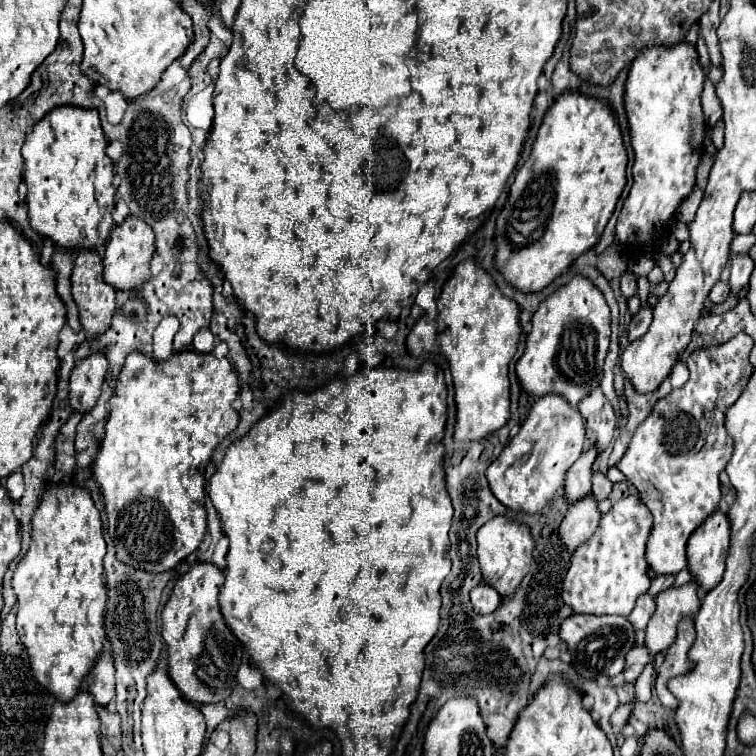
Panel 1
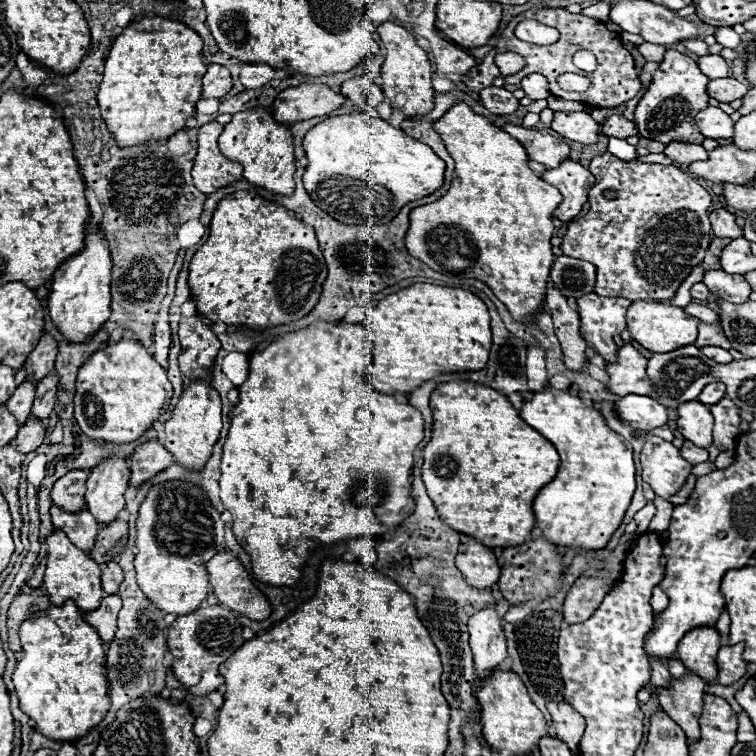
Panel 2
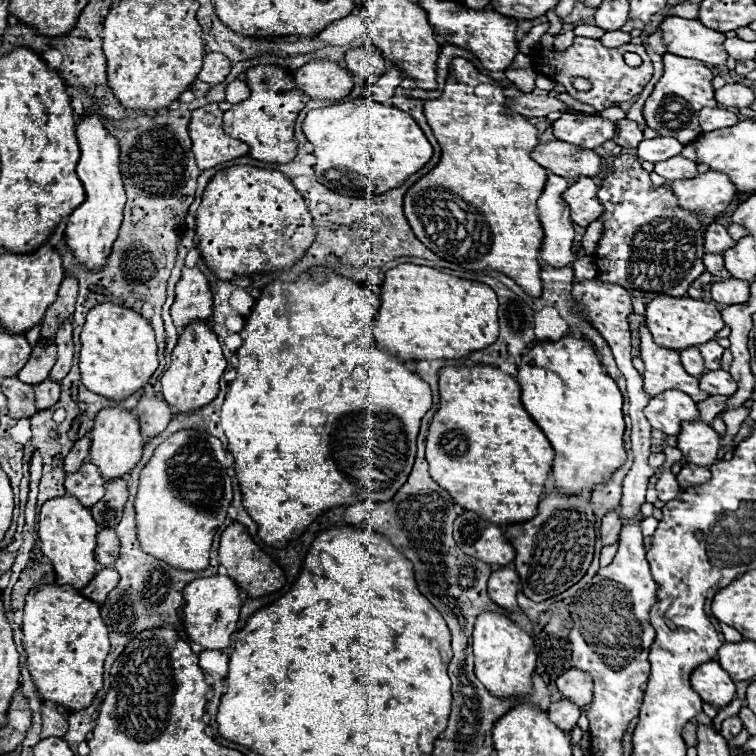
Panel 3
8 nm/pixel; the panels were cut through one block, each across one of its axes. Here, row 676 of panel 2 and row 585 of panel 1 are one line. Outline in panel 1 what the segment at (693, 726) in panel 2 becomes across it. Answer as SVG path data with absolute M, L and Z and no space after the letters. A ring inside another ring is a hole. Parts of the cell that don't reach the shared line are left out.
M690 580L684 586L666 588L656 596L658 608L646 628L646 642L644 642L652 656L662 650L668 650L668 646L676 640L678 622L698 612L700 608L700 600L696 594L698 588L700 584L696 580Z

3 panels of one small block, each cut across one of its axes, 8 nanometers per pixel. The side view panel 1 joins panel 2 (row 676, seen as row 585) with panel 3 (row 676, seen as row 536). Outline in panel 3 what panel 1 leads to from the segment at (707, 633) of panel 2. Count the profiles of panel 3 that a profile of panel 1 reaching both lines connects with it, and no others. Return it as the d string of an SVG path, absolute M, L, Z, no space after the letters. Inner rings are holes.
M716 660L698 666L692 672L690 682L694 690L702 696L702 700L712 706L726 706L734 700L736 686L732 678L726 674L726 670L718 666Z

